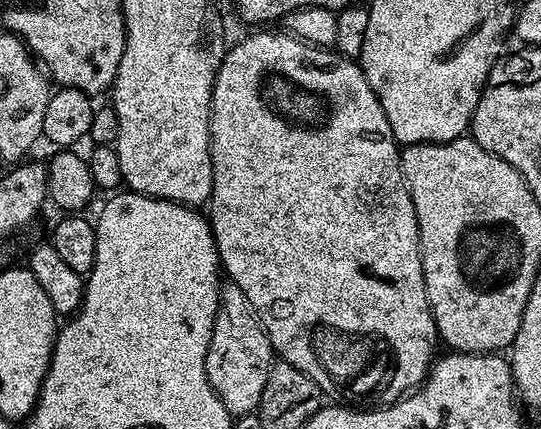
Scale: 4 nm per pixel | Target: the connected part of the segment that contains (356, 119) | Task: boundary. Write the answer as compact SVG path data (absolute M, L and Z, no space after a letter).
M267 29L256 30L259 31L256 35L241 40L232 51L230 48L224 54L211 94L209 222L219 250L219 262L226 278L237 284L241 293L245 293L282 362L301 369L301 373L309 376L323 390L324 396L335 398L332 400L346 401L351 405L370 405L372 408L390 405L428 378L437 355L435 318L425 293L423 262L419 252L419 226L411 192L403 180L400 144L395 142L389 121L356 60L347 59L325 47L312 47L310 43L282 30L263 30Z

